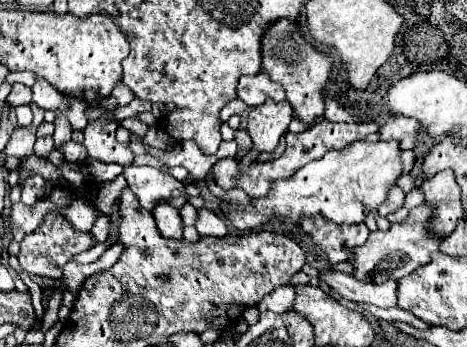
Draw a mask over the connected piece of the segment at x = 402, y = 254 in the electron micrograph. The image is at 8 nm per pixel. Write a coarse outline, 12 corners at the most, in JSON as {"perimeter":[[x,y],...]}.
{"perimeter":[[431,204],[375,230],[351,262],[355,278],[401,280],[439,252]]}

